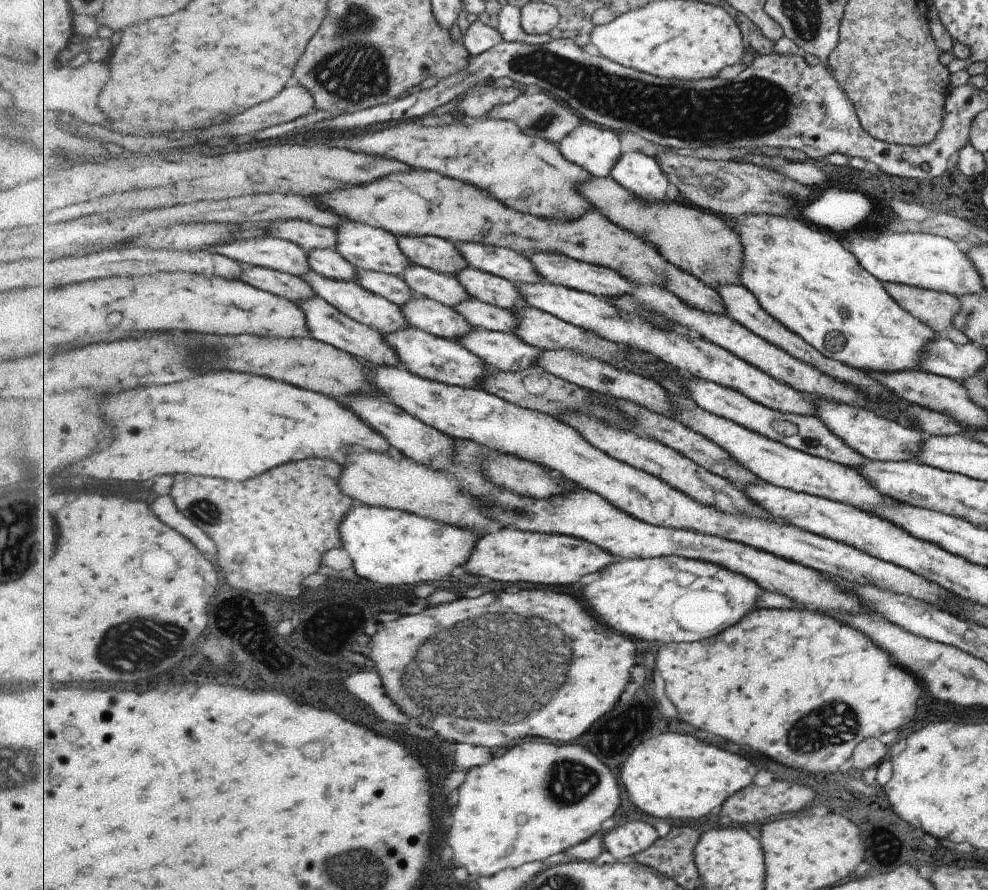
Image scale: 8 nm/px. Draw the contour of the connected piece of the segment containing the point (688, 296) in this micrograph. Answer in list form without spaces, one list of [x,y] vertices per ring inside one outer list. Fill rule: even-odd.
[[[667,261],[667,265],[669,265],[667,288],[681,300],[685,300],[685,304],[693,304],[693,308],[701,308],[701,312],[717,312],[719,316],[727,314],[725,301],[714,287],[699,280],[693,273],[677,268],[671,262]]]

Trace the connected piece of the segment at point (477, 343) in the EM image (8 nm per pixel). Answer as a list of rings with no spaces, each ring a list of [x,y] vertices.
[[[475,327],[458,340],[469,352],[480,356],[491,367],[523,372],[537,366],[545,350],[525,342],[521,336]]]

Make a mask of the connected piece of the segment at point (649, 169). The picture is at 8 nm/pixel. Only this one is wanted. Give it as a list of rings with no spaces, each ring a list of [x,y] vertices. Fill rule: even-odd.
[[[625,152],[621,155],[612,177],[633,192],[637,198],[647,202],[667,201],[667,190],[670,180],[657,158],[647,156],[643,152]]]

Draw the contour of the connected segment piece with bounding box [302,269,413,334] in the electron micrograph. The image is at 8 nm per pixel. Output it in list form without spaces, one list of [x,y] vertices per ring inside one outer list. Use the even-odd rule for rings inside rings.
[[[313,269],[302,277],[303,280],[307,280],[313,286],[317,295],[324,298],[329,304],[333,304],[337,310],[340,310],[355,322],[366,324],[373,330],[378,330],[381,334],[395,334],[395,332],[401,332],[401,330],[407,330],[407,328],[413,326],[413,324],[409,324],[408,317],[405,316],[402,307],[393,304],[393,301],[387,300],[384,296],[379,296],[377,293],[363,288],[360,283],[329,280]]]

